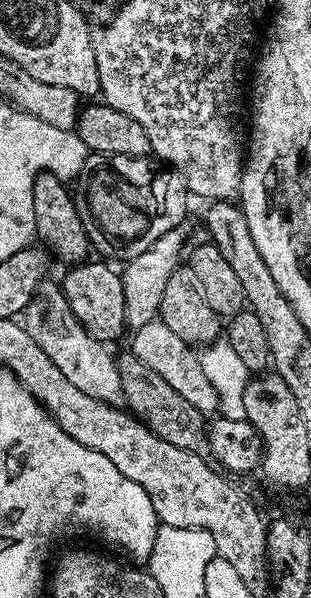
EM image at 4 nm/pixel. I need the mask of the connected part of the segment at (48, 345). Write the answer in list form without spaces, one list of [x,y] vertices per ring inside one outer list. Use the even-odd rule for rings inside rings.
[[[52,279],[45,280],[37,289],[24,308],[22,324],[30,339],[34,339],[34,343],[38,343],[46,355],[50,355],[54,367],[58,367],[58,371],[62,371],[62,375],[66,375],[66,379],[78,387],[78,391],[90,395],[90,399],[105,401],[107,405],[119,406],[123,402],[122,379],[118,379],[116,357],[108,354],[109,346],[105,342],[94,339],[86,327],[82,327],[74,311],[70,311],[70,303],[57,282],[55,285]]]

